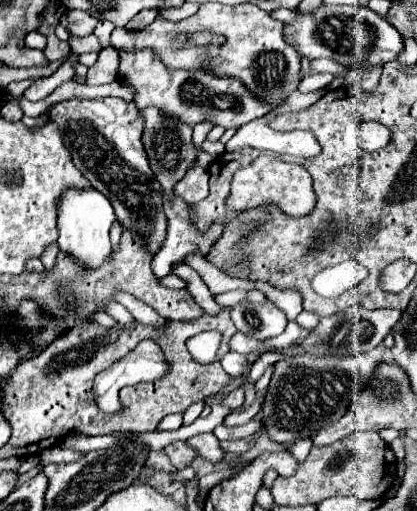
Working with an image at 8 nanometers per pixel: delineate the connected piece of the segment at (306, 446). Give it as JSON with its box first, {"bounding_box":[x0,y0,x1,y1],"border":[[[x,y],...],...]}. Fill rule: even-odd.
{"bounding_box":[291,439,313,461],"border":[[[299,439],[299,441],[291,447],[291,453],[293,453],[299,461],[303,461],[303,459],[309,455],[311,447],[313,447],[313,439]]]}

